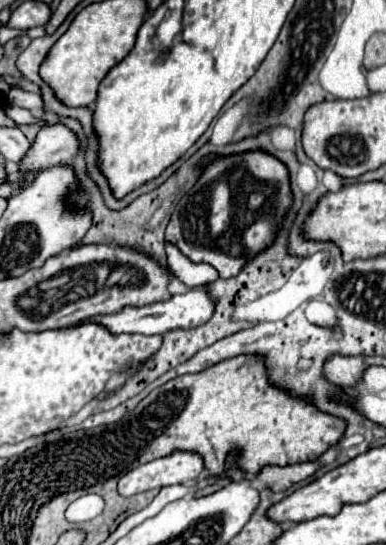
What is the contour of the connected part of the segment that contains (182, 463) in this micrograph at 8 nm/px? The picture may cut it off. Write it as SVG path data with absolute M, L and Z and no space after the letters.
M177 449L167 457L159 457L155 461L149 461L147 465L139 465L133 471L125 473L119 479L119 493L123 497L129 497L141 491L159 489L173 483L193 485L203 473L203 469L205 463L199 453Z

